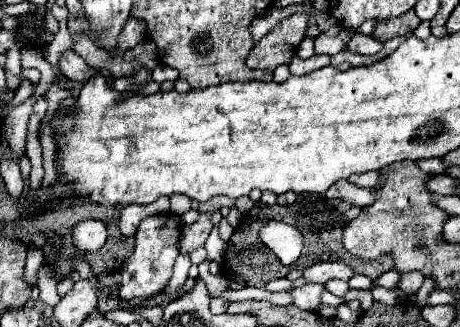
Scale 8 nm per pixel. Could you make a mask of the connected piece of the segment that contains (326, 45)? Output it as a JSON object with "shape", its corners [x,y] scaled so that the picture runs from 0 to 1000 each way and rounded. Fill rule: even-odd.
{"shape":[[[728,80],[717,92],[709,95],[709,101],[696,101],[691,113],[687,113],[687,162],[691,168],[730,168],[730,162],[739,162],[748,144],[752,144],[752,131],[765,119],[765,107],[770,107],[770,95],[765,89],[750,89],[743,80]]]}

